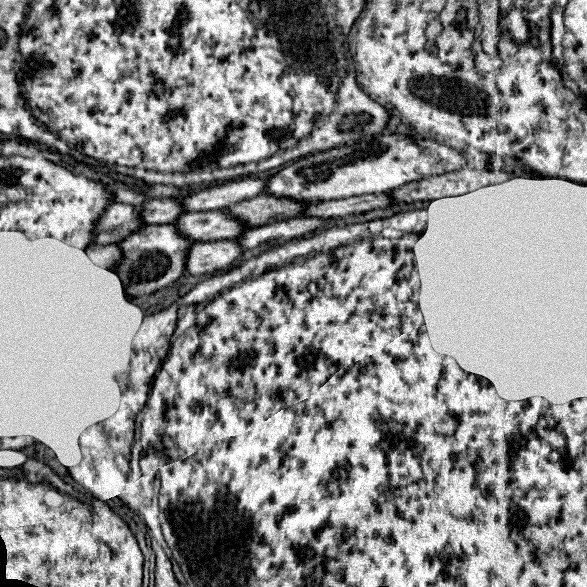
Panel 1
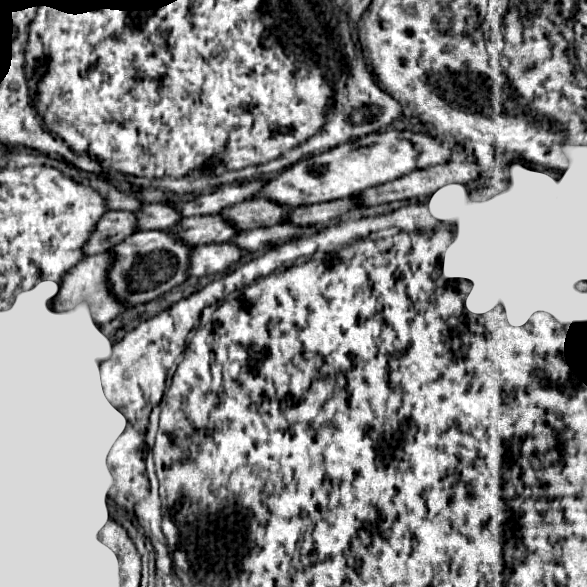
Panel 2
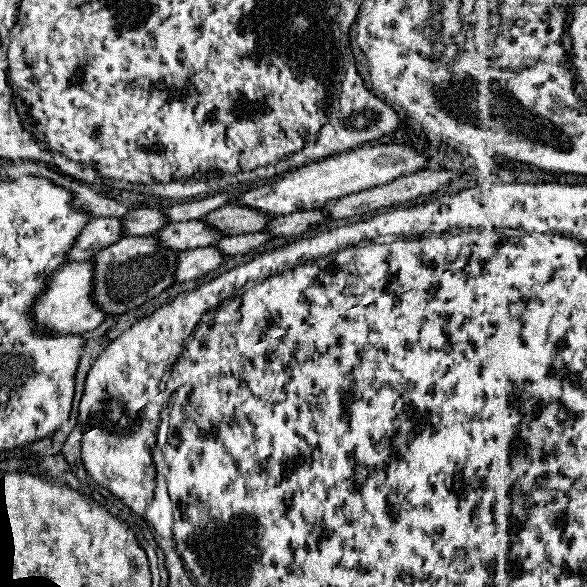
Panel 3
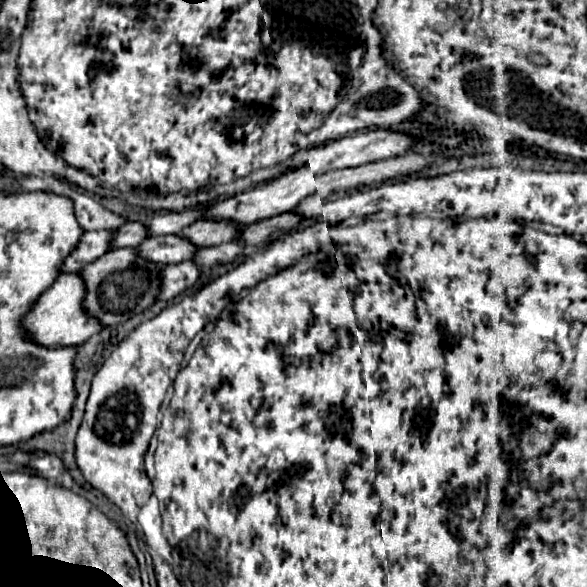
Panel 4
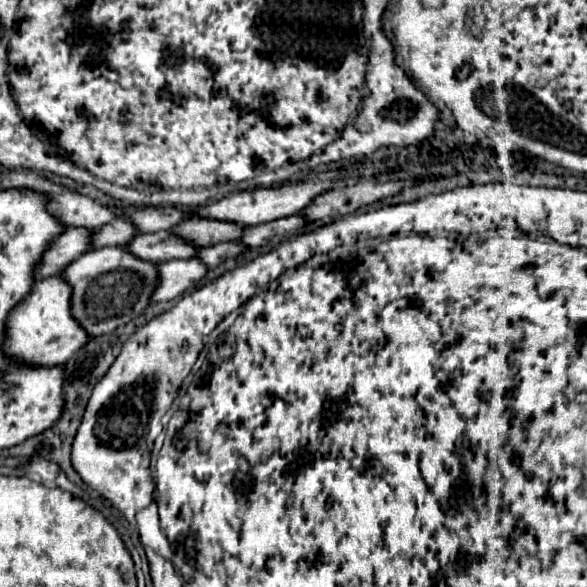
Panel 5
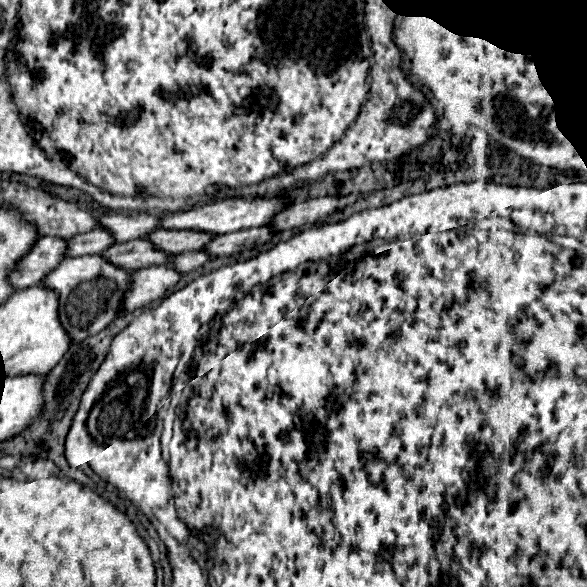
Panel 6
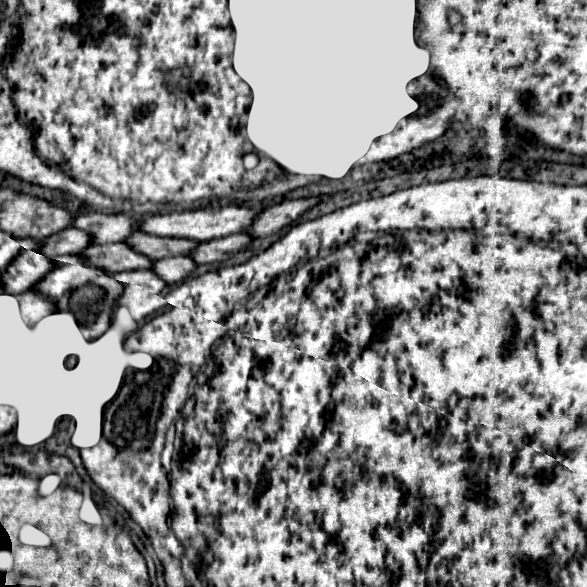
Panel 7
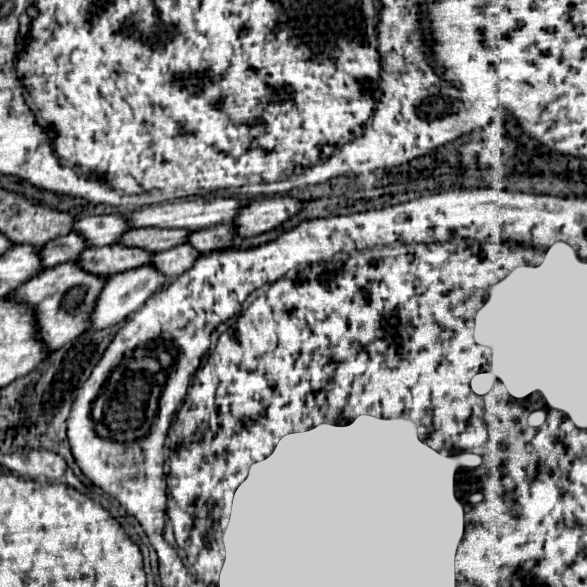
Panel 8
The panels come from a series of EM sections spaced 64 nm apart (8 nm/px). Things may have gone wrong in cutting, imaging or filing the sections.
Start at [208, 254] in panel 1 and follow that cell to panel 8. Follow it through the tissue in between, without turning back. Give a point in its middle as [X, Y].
[122, 295]

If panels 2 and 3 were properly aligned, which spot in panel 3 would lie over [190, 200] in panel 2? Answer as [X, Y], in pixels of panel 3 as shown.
[189, 200]

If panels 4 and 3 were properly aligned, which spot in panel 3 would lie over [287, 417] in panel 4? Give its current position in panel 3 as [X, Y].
[293, 405]

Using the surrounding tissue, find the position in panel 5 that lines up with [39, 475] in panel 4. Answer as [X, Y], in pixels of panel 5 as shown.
[33, 479]

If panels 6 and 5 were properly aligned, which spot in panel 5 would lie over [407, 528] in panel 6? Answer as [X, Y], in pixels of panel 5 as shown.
[398, 539]

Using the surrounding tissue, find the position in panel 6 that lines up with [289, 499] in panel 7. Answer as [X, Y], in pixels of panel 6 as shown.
[294, 480]

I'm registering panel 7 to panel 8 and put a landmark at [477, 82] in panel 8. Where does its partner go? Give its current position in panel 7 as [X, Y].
[480, 75]

